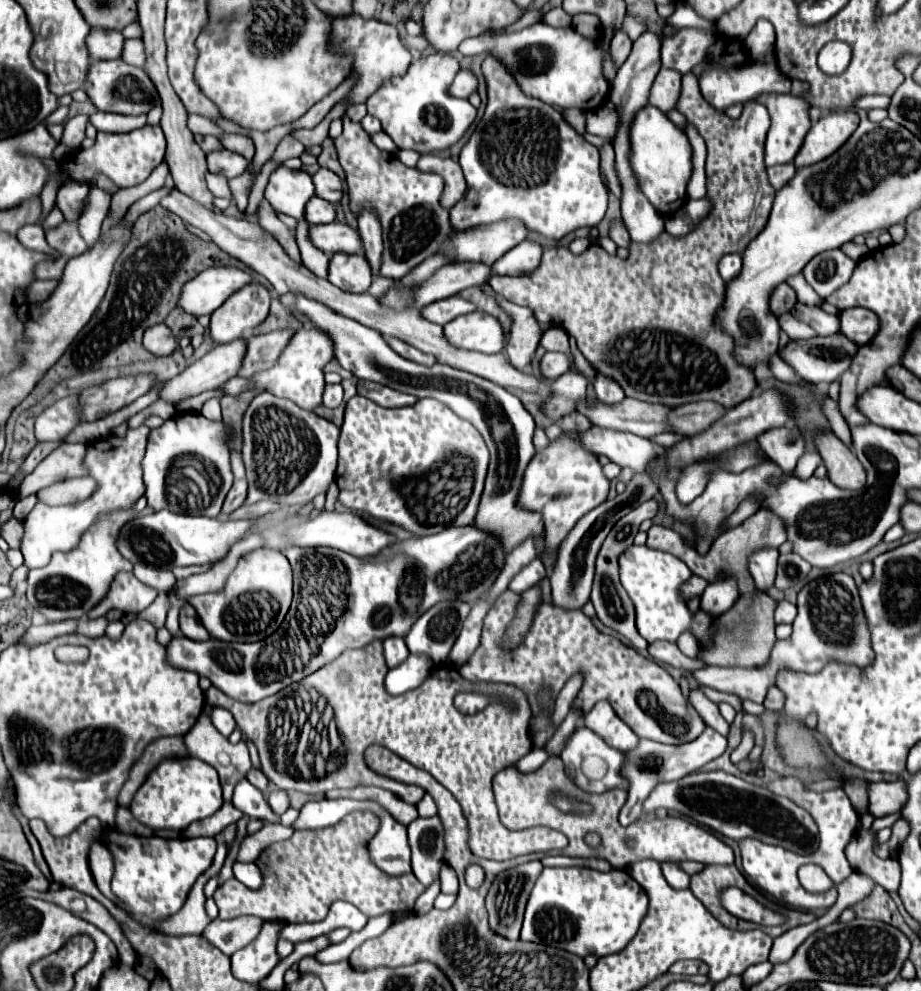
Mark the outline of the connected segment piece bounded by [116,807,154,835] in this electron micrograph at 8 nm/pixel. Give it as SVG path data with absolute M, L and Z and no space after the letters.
M118 807L116 809L116 827L122 833L132 833L132 835L152 835L154 831L150 831L146 825L140 825L128 807Z

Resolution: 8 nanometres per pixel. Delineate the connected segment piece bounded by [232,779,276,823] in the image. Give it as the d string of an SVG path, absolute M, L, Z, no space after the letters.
M240 779L240 783L234 789L232 803L236 809L240 809L244 815L252 819L264 819L268 823L276 823L276 815L268 807L264 795L260 789L250 785L246 779Z

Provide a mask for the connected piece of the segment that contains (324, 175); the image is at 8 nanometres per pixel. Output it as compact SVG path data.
M320 169L314 177L316 185L316 195L322 199L328 199L330 203L340 203L342 201L342 179L332 173L330 169Z

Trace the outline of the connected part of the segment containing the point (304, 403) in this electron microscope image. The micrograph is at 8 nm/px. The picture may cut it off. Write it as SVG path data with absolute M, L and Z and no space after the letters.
M300 329L292 335L290 343L286 345L286 349L280 353L278 361L270 369L258 371L248 379L250 389L270 391L276 397L286 397L286 399L294 397L294 403L298 403L298 407L306 411L314 411L318 405L322 405L322 393L326 385L322 369L330 359L332 359L332 345L328 345L328 337L318 333L318 329L308 329L308 331Z

